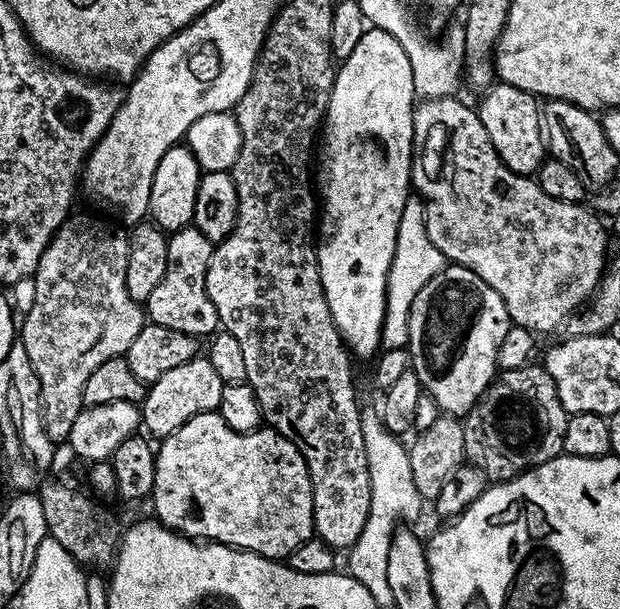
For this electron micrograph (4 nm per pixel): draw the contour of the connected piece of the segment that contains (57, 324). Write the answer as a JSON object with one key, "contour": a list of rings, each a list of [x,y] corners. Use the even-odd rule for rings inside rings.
{"contour":[[[76,215],[64,220],[64,224],[54,233],[54,237],[46,245],[46,249],[42,253],[42,257],[36,266],[34,282],[32,287],[32,304],[26,307],[25,323],[18,328],[19,342],[23,343],[26,349],[30,365],[33,366],[34,373],[38,377],[38,385],[40,386],[40,412],[42,413],[42,425],[46,429],[46,437],[52,439],[53,444],[63,444],[70,437],[70,429],[77,419],[78,413],[84,410],[86,404],[84,401],[84,390],[86,389],[86,381],[90,377],[90,373],[94,373],[94,369],[98,369],[98,365],[102,365],[102,361],[110,361],[111,359],[121,358],[127,352],[130,341],[134,341],[134,337],[138,337],[138,333],[144,328],[146,322],[146,311],[141,304],[136,303],[130,297],[130,293],[126,293],[126,257],[128,256],[128,241],[125,232],[119,231],[116,227],[111,227],[108,223],[103,223],[100,219],[95,219],[92,215]]]}

